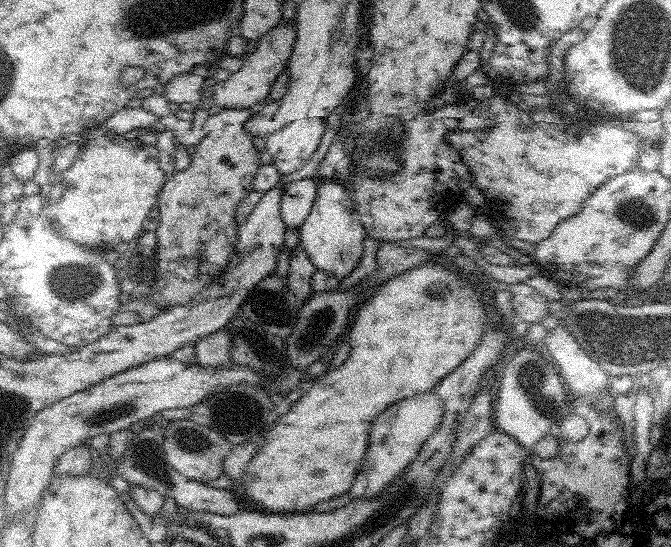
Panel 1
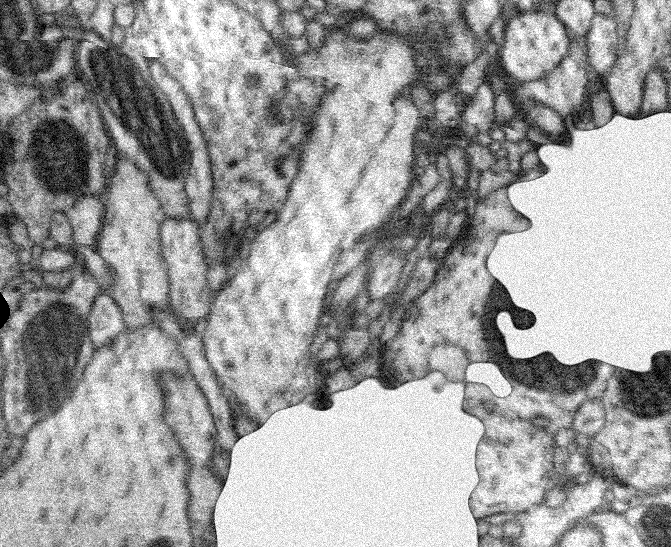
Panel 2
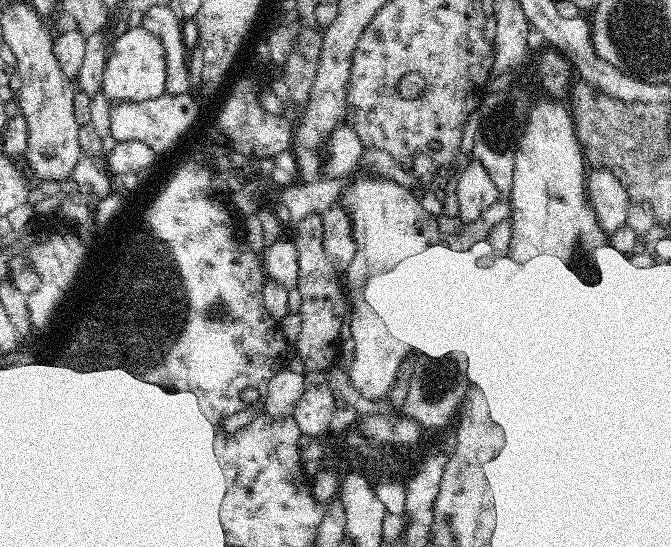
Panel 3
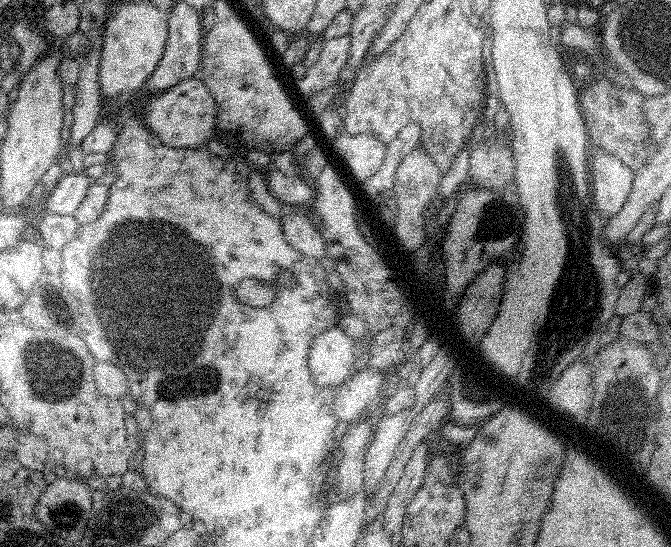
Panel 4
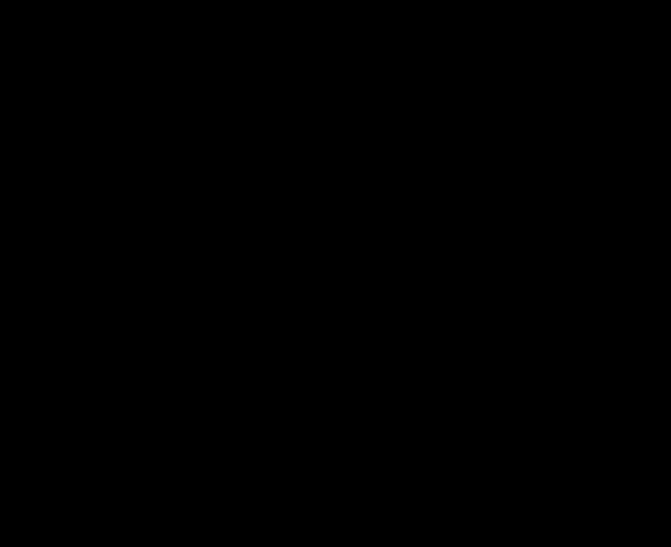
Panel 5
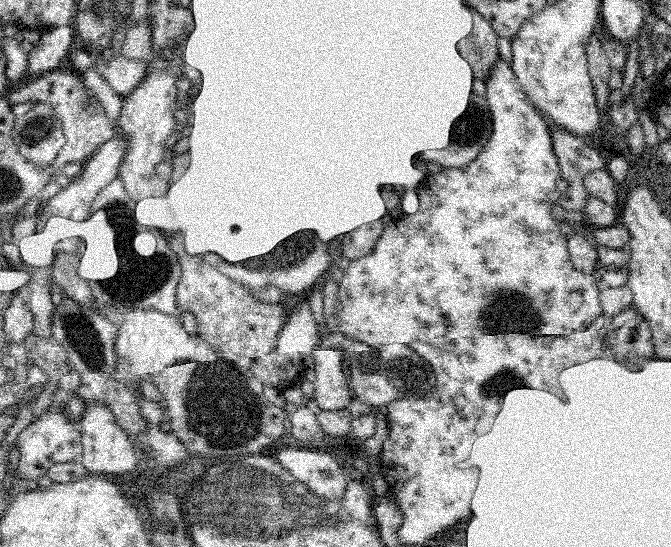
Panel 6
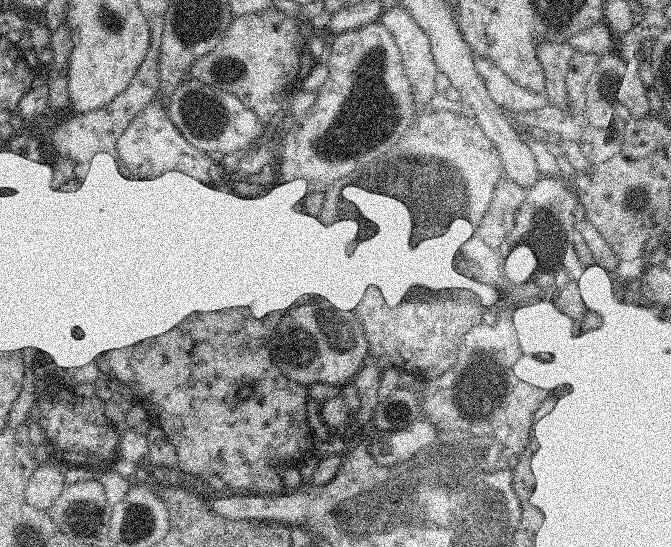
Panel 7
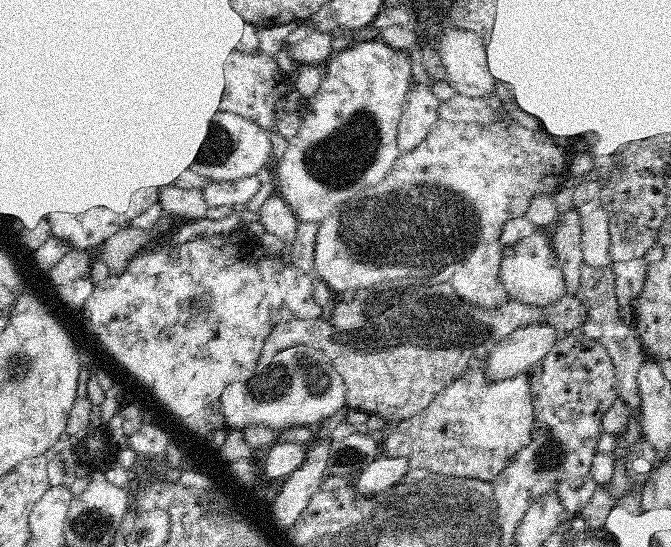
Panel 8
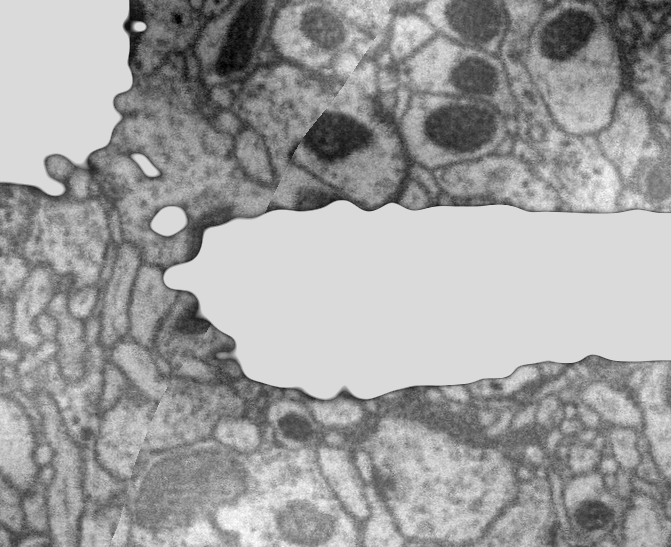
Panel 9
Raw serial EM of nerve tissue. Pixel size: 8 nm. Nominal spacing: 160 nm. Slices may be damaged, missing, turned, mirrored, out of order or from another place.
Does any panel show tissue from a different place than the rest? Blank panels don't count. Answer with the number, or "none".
1

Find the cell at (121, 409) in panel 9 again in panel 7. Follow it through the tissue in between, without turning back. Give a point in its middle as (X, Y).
(496, 388)

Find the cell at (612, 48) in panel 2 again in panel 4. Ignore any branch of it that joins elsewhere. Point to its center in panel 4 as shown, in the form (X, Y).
(60, 20)

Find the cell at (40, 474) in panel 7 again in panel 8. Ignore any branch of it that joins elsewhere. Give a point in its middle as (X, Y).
(45, 520)

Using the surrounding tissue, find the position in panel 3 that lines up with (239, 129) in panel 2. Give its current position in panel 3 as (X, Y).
(435, 101)

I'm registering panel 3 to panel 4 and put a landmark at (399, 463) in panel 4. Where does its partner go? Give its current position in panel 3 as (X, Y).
(384, 482)

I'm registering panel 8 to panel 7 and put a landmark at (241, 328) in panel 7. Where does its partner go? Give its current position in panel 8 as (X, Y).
(228, 356)

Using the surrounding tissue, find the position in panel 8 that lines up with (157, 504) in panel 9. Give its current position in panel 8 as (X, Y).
(484, 538)

